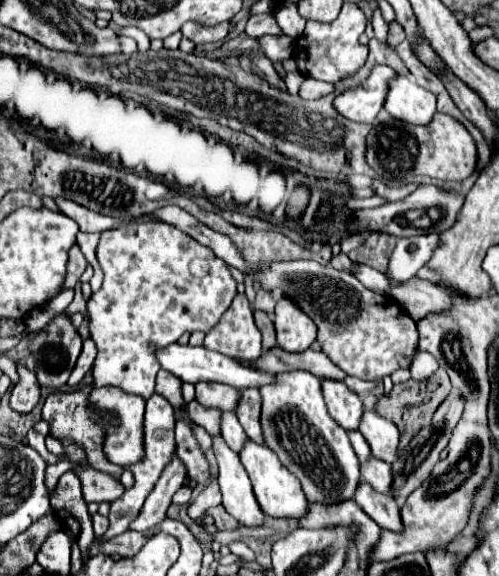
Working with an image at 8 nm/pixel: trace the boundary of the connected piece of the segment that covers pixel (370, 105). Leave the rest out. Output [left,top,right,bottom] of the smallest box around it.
[332,65,396,123]

